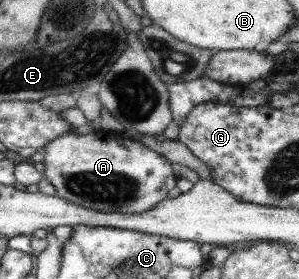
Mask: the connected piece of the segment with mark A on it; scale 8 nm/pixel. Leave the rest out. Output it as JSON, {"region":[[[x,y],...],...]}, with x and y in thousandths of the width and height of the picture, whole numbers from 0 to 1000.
{"region":[[[331,459],[261,484],[241,470],[181,495],[137,534],[151,631],[177,659],[187,699],[338,760],[475,763],[552,720],[595,631],[555,556],[448,502],[421,477]]]}

